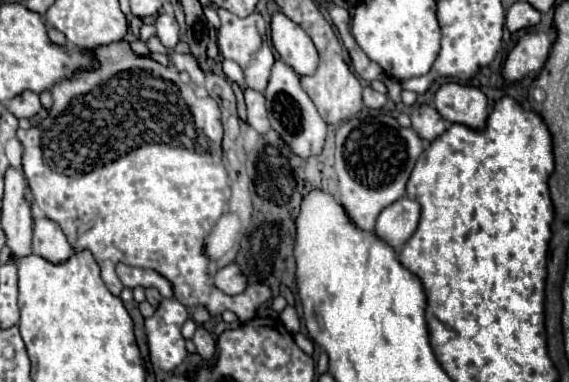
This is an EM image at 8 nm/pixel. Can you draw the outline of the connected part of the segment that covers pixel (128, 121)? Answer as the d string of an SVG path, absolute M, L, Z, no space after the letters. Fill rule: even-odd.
M126 40L114 42L110 46L102 46L102 48L94 50L94 54L100 60L100 68L94 70L94 72L80 72L72 80L64 80L64 82L56 84L52 88L54 106L52 106L52 110L48 114L48 120L40 122L40 126L32 126L30 130L18 130L18 140L22 140L22 144L24 144L24 174L28 178L30 188L32 188L34 202L38 204L38 208L50 220L54 220L62 228L62 232L66 234L68 242L72 244L72 248L76 252L82 252L82 250L90 250L92 252L92 256L96 258L96 262L100 266L102 280L104 280L104 284L108 286L108 290L114 296L120 296L120 292L123 289L123 284L119 277L116 276L116 272L114 272L114 266L116 266L116 262L124 262L128 266L156 270L158 274L162 274L164 278L168 278L170 284L174 286L174 298L180 304L184 304L186 308L204 306L212 316L222 314L224 310L232 310L240 318L240 322L252 320L254 314L256 314L256 306L262 304L262 302L266 302L266 300L270 300L270 296L272 296L270 294L270 288L266 288L266 284L254 284L254 286L250 286L250 290L242 292L238 296L226 296L224 292L218 292L218 288L210 288L208 286L208 280L210 280L210 276L208 276L208 258L204 254L202 240L212 230L212 226L216 224L216 220L224 212L224 204L226 204L226 196L224 194L226 194L226 186L228 186L228 172L224 168L224 156L222 156L222 146L220 146L220 142L222 142L222 122L220 122L220 108L218 108L218 104L212 98L204 98L204 120L196 120L196 116L194 116L192 110L194 110L194 106L198 102L198 96L194 94L192 86L186 84L186 82L182 82L180 76L178 76L178 72L174 68L162 66L162 64L150 60L150 58L136 56L130 50L130 46L128 46ZM130 132L136 132L132 146L128 146ZM86 222L92 222L92 226L88 230L84 230L84 232L78 234L78 228L86 226Z

